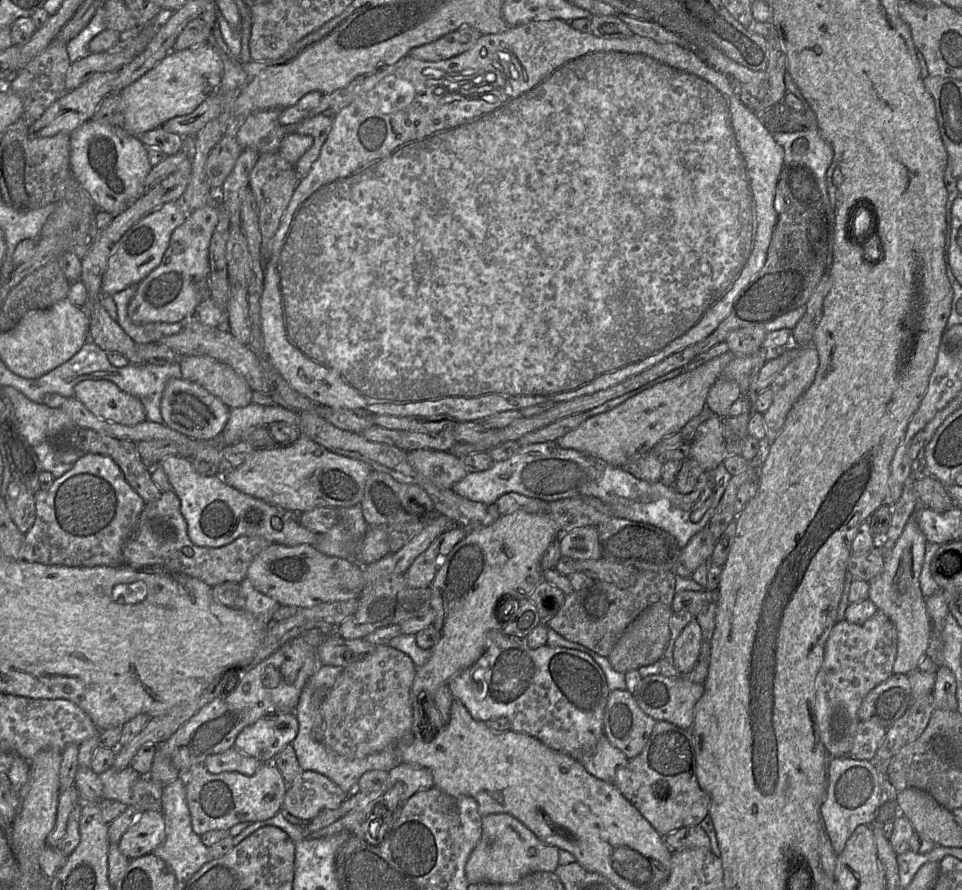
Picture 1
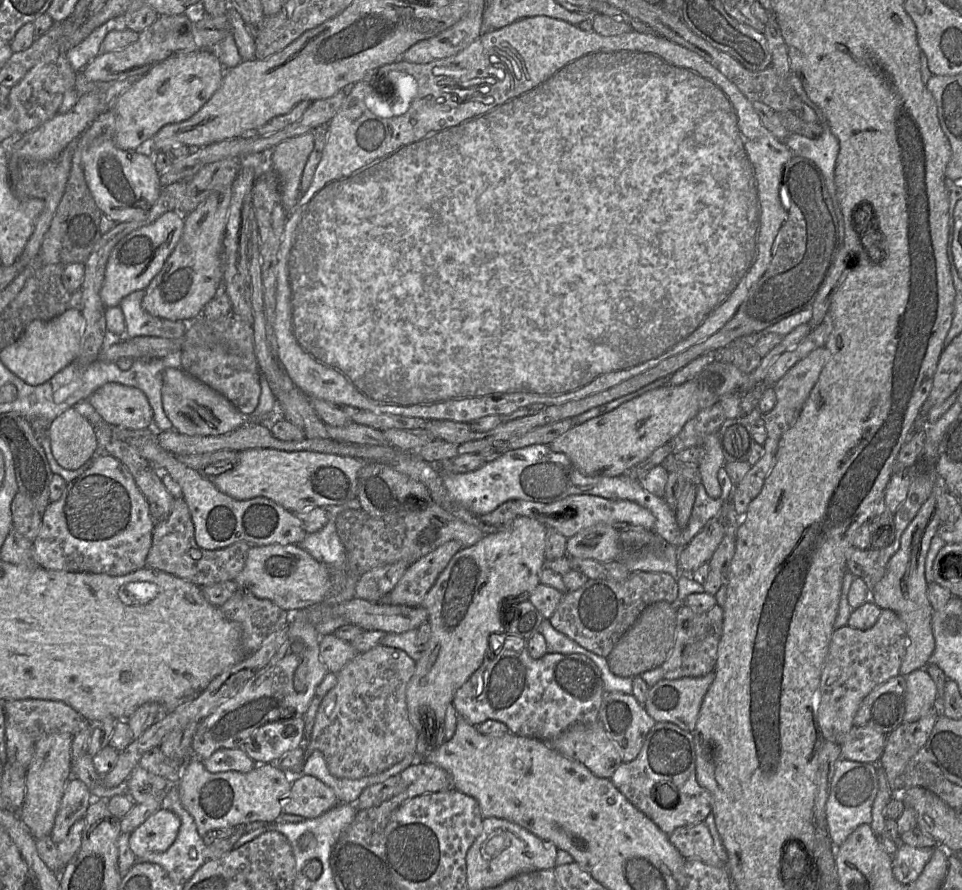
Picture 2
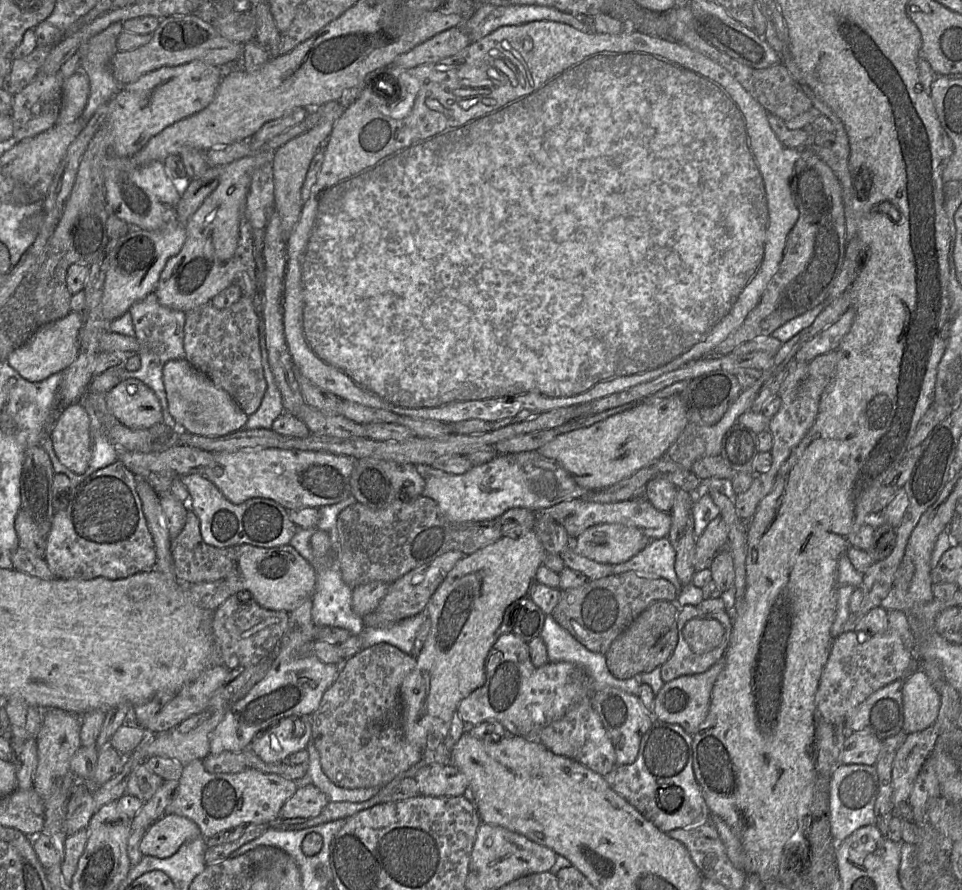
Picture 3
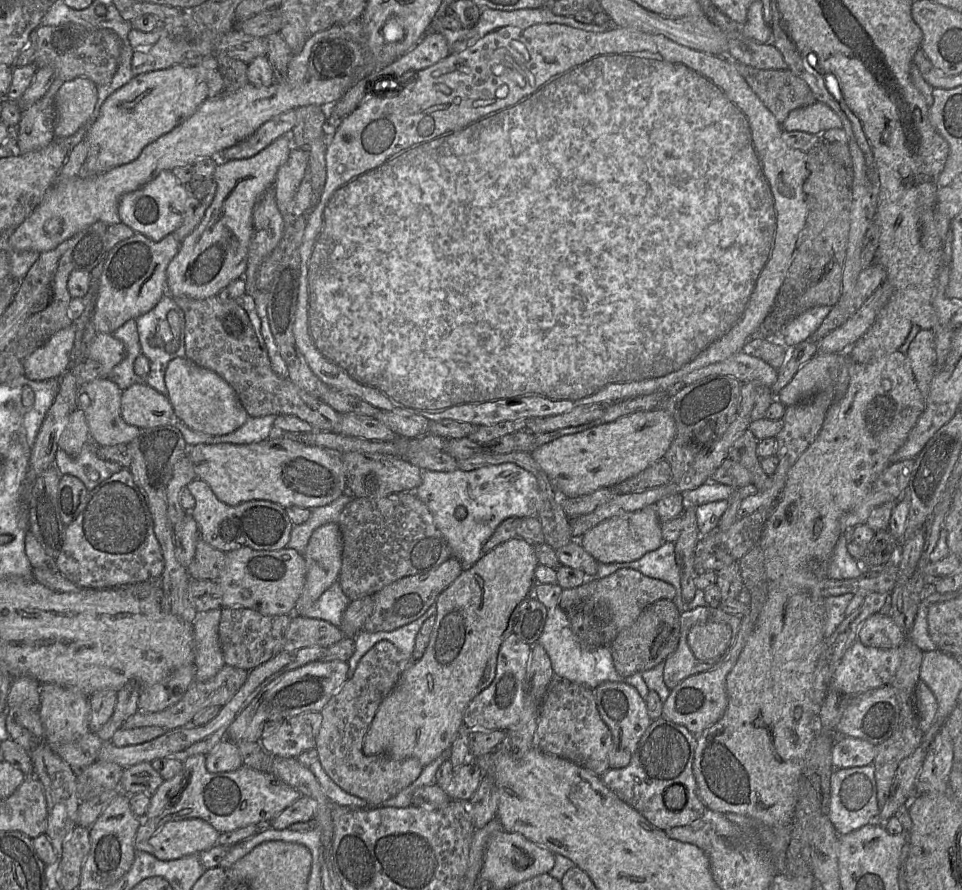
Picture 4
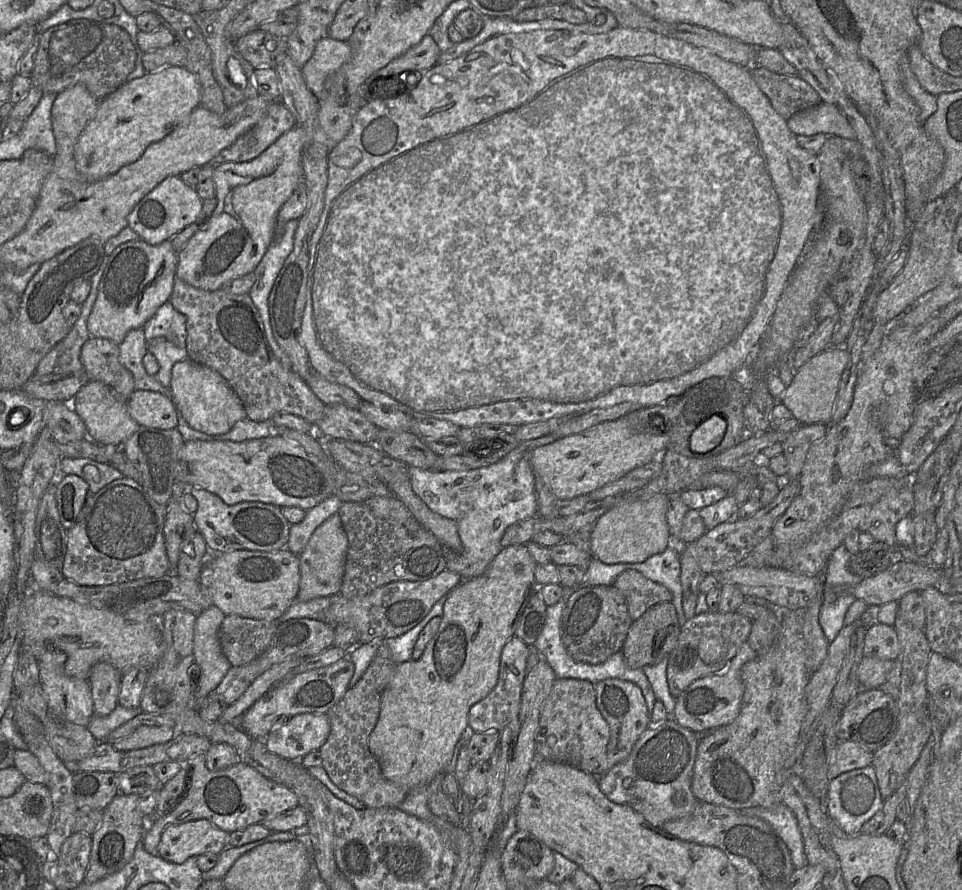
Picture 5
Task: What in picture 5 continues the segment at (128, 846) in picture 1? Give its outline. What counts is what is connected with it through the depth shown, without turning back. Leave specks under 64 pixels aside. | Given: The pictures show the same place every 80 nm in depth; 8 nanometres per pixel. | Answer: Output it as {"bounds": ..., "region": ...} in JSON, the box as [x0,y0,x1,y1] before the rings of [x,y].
{"bounds":[158,819,229,864],"region":[[[205,819],[170,825],[161,834],[158,855],[176,864],[202,854],[220,855],[229,847],[229,835]]]}

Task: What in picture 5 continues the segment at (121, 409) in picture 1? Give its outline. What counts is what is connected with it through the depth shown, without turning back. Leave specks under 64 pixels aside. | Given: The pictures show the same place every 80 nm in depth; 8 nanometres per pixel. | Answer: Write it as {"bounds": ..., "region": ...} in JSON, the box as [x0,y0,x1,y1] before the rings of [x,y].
{"bounds":[126,390,177,430],"region":[[[135,390],[126,402],[130,416],[141,426],[163,430],[177,426],[177,409],[173,401],[159,392]]]}

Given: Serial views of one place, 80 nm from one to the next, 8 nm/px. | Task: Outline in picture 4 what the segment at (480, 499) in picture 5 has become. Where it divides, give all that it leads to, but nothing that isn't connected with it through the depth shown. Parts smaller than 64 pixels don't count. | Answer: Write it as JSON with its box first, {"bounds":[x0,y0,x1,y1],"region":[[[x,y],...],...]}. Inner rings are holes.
{"bounds":[413,462,543,570],"region":[[[513,462],[483,466],[470,471],[423,470],[422,482],[413,492],[428,507],[436,527],[447,541],[451,557],[461,563],[463,570],[472,567],[484,555],[483,545],[501,522],[508,518],[538,517],[538,511],[543,505],[536,477]],[[460,506],[467,510],[467,516],[464,519],[458,519],[455,515],[456,509]]]}

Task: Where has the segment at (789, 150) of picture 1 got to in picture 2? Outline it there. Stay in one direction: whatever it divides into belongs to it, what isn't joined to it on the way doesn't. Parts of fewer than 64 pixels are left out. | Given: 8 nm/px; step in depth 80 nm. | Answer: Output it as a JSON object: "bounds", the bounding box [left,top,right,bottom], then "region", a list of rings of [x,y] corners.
{"bounds":[784,128,839,202],"region":[[[824,128],[818,138],[807,138],[790,134],[784,141],[794,156],[811,160],[821,170],[829,194],[837,202],[835,188],[835,168],[839,154],[839,142],[829,128]]]}

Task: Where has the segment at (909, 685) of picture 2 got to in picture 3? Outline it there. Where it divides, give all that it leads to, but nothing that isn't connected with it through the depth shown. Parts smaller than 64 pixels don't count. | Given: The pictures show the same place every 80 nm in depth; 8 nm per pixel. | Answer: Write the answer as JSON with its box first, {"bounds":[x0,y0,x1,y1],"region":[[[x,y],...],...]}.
{"bounds":[902,668,940,734],"region":[[[920,668],[909,672],[902,689],[903,731],[906,734],[922,731],[937,720],[940,695]]]}

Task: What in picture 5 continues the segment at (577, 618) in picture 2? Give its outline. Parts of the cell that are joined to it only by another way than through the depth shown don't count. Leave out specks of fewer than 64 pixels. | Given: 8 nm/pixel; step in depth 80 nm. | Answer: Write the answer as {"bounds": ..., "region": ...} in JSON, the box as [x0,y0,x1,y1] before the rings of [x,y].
{"bounds":[613,569,672,622],"region":[[[634,569],[623,571],[613,586],[624,595],[633,622],[639,619],[651,606],[672,600],[672,593],[669,589],[649,580]]]}

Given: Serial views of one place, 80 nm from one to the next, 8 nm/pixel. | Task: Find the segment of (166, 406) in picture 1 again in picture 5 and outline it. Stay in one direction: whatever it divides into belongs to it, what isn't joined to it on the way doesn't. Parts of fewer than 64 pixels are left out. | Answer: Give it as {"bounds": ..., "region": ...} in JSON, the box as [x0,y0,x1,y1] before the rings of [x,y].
{"bounds":[169,359,247,434],"region":[[[189,359],[173,365],[169,389],[171,400],[189,426],[205,434],[225,434],[238,421],[247,418],[244,406],[230,384],[215,370]]]}

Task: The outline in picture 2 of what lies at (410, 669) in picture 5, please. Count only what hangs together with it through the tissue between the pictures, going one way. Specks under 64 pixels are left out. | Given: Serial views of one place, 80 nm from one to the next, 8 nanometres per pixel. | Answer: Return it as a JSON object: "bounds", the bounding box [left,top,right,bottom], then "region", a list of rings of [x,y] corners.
{"bounds":[406,516,547,733],"region":[[[518,516],[509,529],[486,534],[473,546],[462,547],[451,558],[428,591],[422,606],[427,609],[429,614],[428,622],[431,627],[431,636],[426,650],[422,652],[421,658],[416,661],[414,675],[406,688],[409,720],[418,733],[423,729],[423,710],[432,711],[436,724],[444,725],[446,709],[452,703],[455,692],[483,662],[488,650],[490,635],[506,632],[506,624],[514,614],[517,604],[527,601],[540,584],[540,574],[546,561],[546,532],[547,527],[537,520],[526,516]]]}

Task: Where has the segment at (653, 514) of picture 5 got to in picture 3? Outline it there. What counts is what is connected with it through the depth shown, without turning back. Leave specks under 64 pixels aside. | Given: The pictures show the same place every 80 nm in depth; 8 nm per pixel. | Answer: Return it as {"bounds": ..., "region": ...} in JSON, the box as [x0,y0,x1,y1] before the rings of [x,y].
{"bounds":[570,523,650,564],"region":[[[601,523],[585,529],[570,546],[577,554],[603,564],[628,561],[650,542],[641,530],[618,523]]]}

